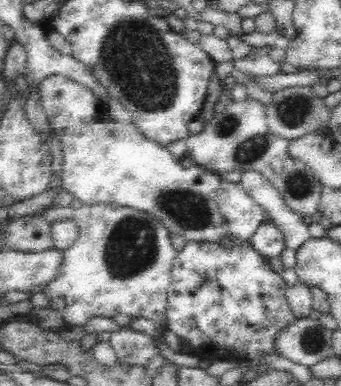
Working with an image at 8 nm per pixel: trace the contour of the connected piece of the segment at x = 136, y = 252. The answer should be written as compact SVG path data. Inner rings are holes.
M114 204L81 205L77 210L65 206L49 205L36 216L51 224L54 221L71 218L79 227L79 236L71 248L65 249L66 263L61 276L44 289L49 299L53 299L53 309L57 310L70 325L83 326L92 316L117 314L147 318L153 322L156 330L163 332L167 326L168 290L171 286L172 270L177 256L173 249L171 233L148 212L135 210Z

